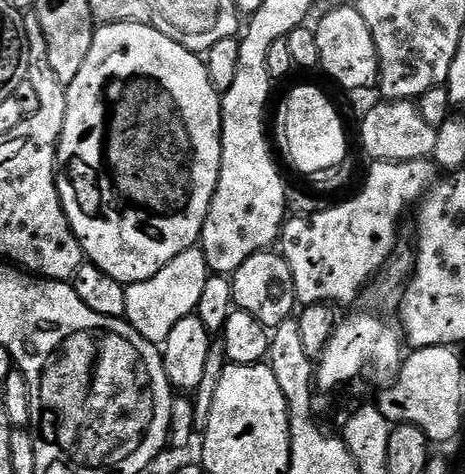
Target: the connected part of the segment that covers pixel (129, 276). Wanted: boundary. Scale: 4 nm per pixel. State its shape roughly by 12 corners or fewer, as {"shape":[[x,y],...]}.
{"shape":[[101,25],[56,186],[124,286],[199,242],[222,167],[204,57]]}

